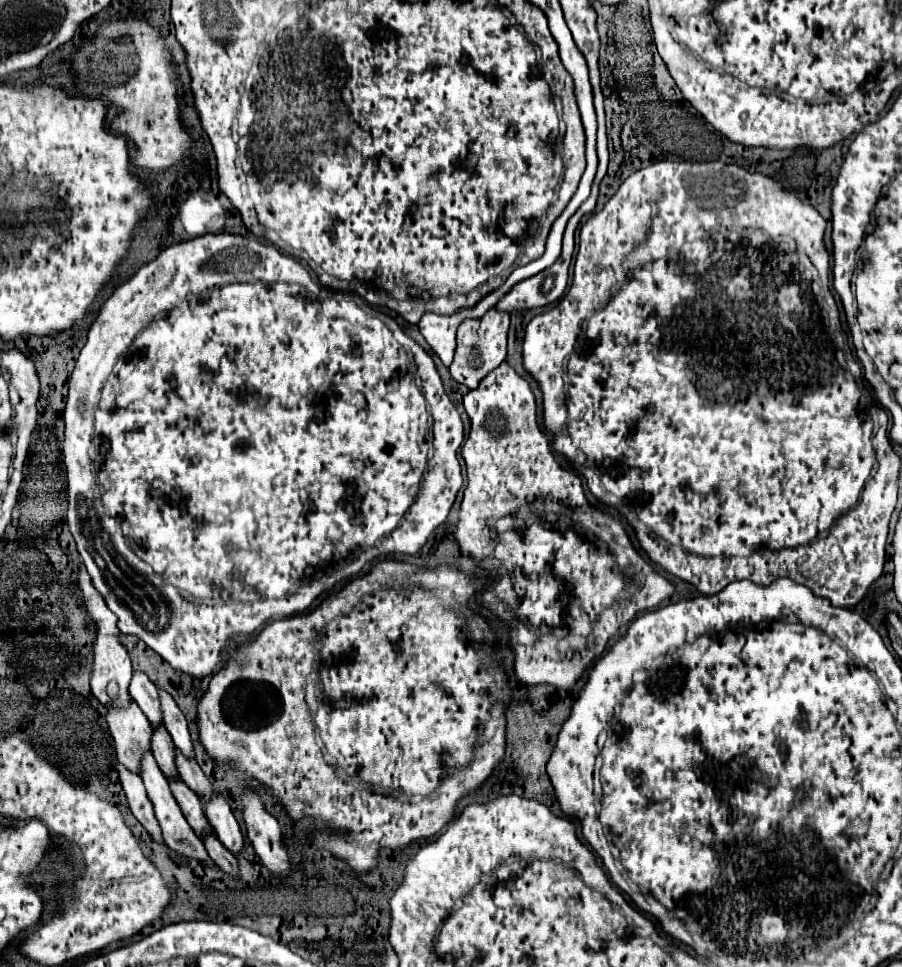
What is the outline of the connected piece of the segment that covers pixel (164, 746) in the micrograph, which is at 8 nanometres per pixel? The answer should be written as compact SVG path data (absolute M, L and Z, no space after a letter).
M157 727L153 731L153 739L151 739L151 749L153 749L153 757L159 765L159 769L165 773L165 777L179 777L177 773L177 765L173 761L175 757L175 745L173 739L169 737L165 727Z

